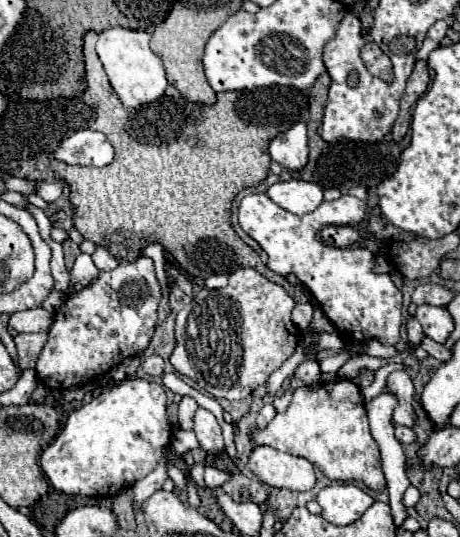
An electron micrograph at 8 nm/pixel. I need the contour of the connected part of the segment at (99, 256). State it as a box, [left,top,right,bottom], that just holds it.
[91,247,119,271]

